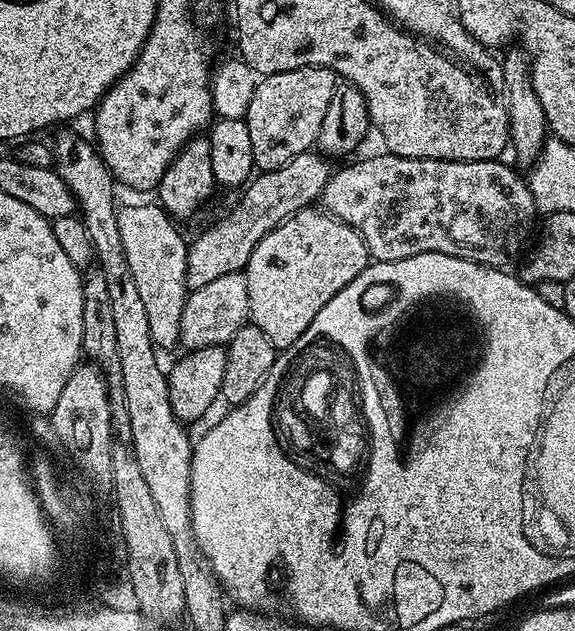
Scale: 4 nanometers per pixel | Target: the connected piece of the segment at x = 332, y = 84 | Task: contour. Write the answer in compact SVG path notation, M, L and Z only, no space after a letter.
M318 66L271 71L257 83L254 98L250 98L250 110L243 120L250 126L250 146L254 149L254 162L260 172L273 172L298 158L298 154L313 151L322 130L326 106L330 106L337 83L335 72Z

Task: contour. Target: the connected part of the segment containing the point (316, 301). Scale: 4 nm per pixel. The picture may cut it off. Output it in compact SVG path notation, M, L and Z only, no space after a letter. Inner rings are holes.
M323 210L296 212L289 220L282 221L278 227L270 230L270 234L266 234L266 238L262 238L262 242L258 242L258 246L254 246L254 254L250 254L250 264L244 268L246 294L248 295L248 315L251 323L256 324L258 330L262 330L262 334L266 334L266 338L270 338L270 342L277 350L294 346L298 342L298 338L302 338L302 334L306 334L310 322L314 322L314 318L318 318L318 310L322 310L322 306L326 306L326 302L330 302L330 298L334 298L334 294L338 294L338 290L350 286L350 282L354 282L354 278L358 278L358 274L362 274L362 270L367 268L369 263L370 257L368 248L364 244L364 239L349 224L343 224L341 220L336 219L335 216L328 215Z

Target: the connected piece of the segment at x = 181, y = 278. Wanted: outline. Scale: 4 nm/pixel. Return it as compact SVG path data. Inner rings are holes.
M159 203L128 204L116 213L118 231L122 234L122 250L126 250L126 263L130 265L130 274L134 274L134 283L138 295L142 297L142 307L146 310L146 319L150 321L150 334L157 349L177 347L180 344L180 323L182 310L188 300L188 246L189 241L180 237L177 221L173 220Z

